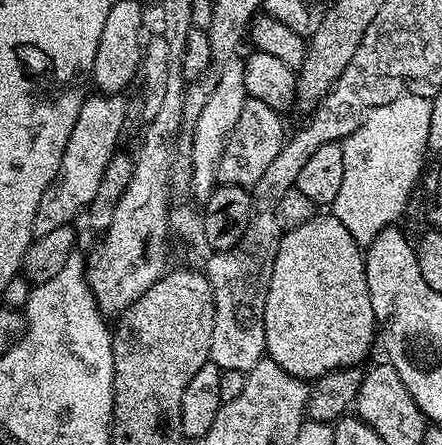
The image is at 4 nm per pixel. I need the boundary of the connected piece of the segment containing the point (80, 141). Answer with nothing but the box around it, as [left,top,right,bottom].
[36,92,127,235]

